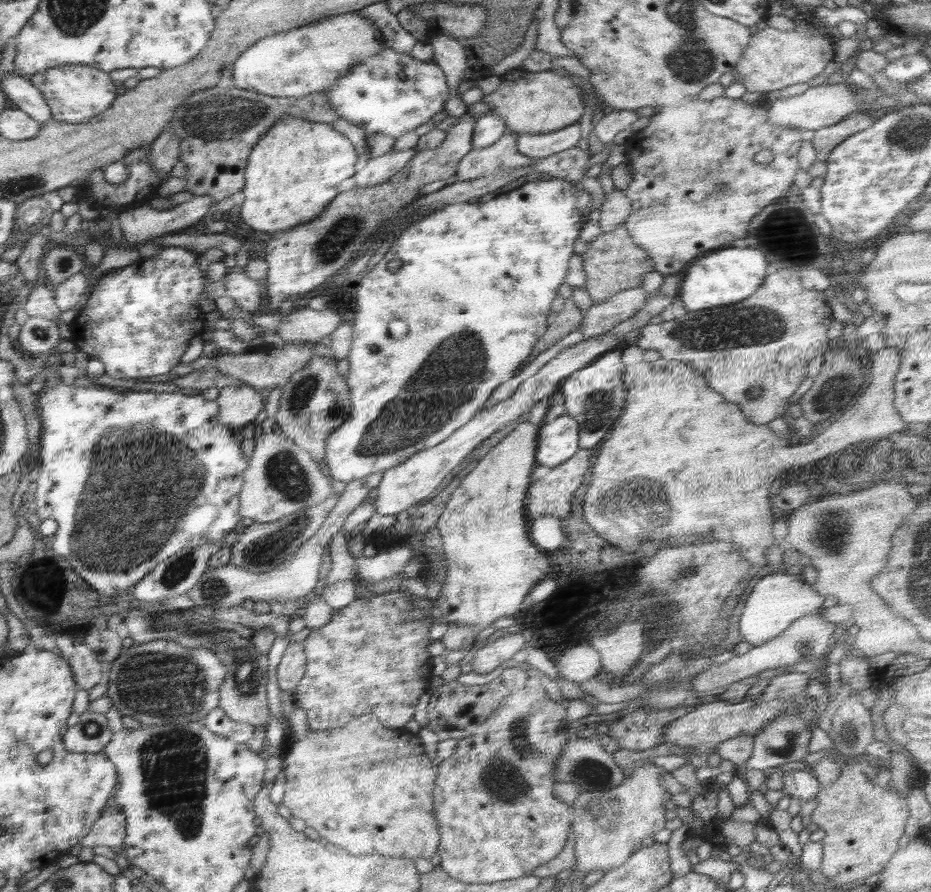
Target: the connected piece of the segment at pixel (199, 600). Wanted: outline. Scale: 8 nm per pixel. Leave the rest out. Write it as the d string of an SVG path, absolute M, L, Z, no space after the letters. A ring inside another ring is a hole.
M380 471L372 473L363 479L354 479L346 483L344 492L338 499L338 503L328 513L324 523L300 549L280 566L274 570L264 573L254 574L244 568L232 566L230 564L209 569L198 583L192 588L187 596L190 596L198 606L210 606L215 612L228 610L238 605L242 605L245 600L275 602L288 599L299 599L312 592L319 583L319 571L323 562L326 545L331 542L332 537L341 530L348 516L362 501L368 496L372 488L376 488L381 481Z

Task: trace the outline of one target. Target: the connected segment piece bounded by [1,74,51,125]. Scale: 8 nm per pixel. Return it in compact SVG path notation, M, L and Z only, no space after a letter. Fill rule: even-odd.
M20 74L3 75L1 90L9 103L17 105L17 109L26 112L42 124L50 120L51 111L43 98L43 93L30 83L30 79Z

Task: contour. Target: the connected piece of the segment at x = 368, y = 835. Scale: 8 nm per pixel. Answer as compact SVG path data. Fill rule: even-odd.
M366 714L366 716L360 716L360 718L354 718L352 722L348 722L346 726L342 728L336 728L336 730L323 730L316 732L312 730L312 734L304 736L299 741L290 744L288 756L283 759L284 762L284 774L286 774L286 794L284 794L284 806L290 809L292 815L300 820L304 820L307 827L313 828L322 838L326 838L328 842L344 848L346 852L350 852L352 856L360 856L360 854L380 854L382 856L396 856L430 859L437 853L439 846L440 831L438 831L438 821L436 821L436 809L434 809L434 795L433 788L436 780L436 776L439 772L439 766L432 765L432 760L424 756L408 756L408 758L400 758L400 760L394 760L396 764L388 764L390 760L386 762L374 762L370 764L368 768L368 762L358 768L356 764L354 766L344 766L346 772L338 772L334 770L336 766L340 766L344 760L348 760L348 756L354 756L354 752L358 752L358 756L362 754L362 746L368 744L368 740L372 740L374 736L382 734L384 730L389 728L379 720L375 714ZM350 740L356 740L358 744L350 750ZM380 774L388 774L386 782L388 786L380 786L378 784L378 776ZM384 790L384 796L388 792L388 796L394 796L392 800L384 798L380 800L378 792ZM382 804L408 804L408 810L400 814L400 810L396 810L398 818L384 818L382 814L378 816L366 816L364 814L364 808L374 808L376 812L382 812ZM382 820L414 820L412 826L408 828L394 828L394 826L384 826Z

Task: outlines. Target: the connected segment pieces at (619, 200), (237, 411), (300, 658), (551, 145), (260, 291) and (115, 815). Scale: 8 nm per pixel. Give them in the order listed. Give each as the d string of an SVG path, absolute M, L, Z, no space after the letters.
M614 189L606 195L600 208L600 220L597 224L603 232L612 232L618 225L624 224L631 214L631 201L620 189Z
M246 384L220 389L215 401L219 408L220 424L224 424L232 435L237 430L242 433L244 426L253 423L265 405L257 389Z
M303 643L288 645L278 666L276 666L276 675L279 676L279 689L294 693L304 671L306 671L306 663Z
M574 123L556 132L519 134L517 150L530 158L546 158L577 147L580 132L580 126Z
M239 267L229 268L226 275L226 296L233 298L238 309L253 312L266 304L265 287L259 281L250 279Z
M108 805L103 812L102 818L94 822L89 834L82 838L78 847L95 848L96 846L109 846L121 849L124 842L126 820L125 815L120 811L118 805Z

